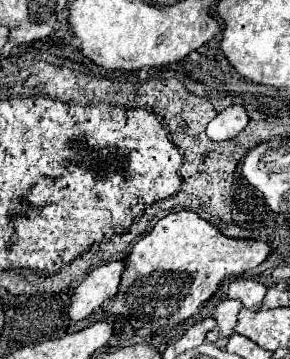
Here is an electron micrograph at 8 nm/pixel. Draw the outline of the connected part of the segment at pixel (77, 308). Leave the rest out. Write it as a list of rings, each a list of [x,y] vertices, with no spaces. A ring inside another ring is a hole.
[[[125,260],[107,262],[99,268],[95,268],[77,288],[71,298],[69,316],[73,322],[83,320],[89,316],[95,308],[99,308],[105,300],[113,298],[117,294],[119,278],[125,270]]]

